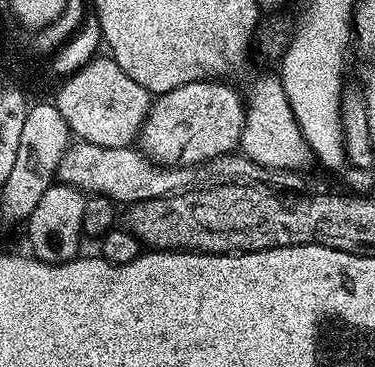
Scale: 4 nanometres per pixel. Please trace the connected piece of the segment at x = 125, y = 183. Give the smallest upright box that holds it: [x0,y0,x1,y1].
[58,142,270,206]

